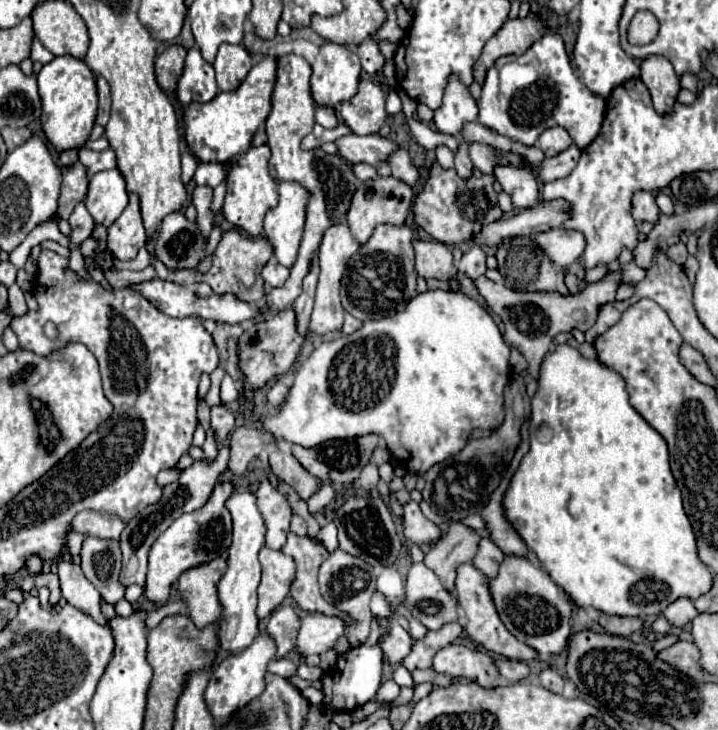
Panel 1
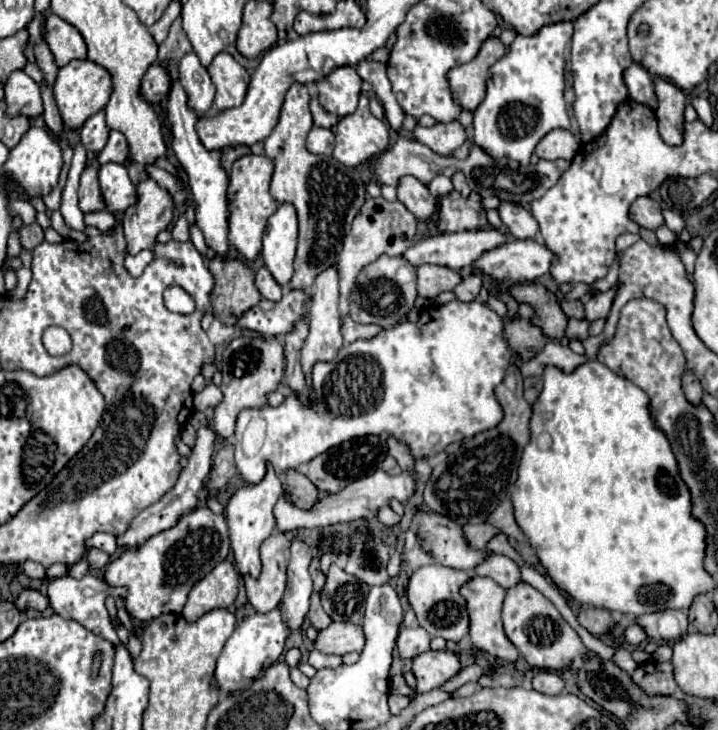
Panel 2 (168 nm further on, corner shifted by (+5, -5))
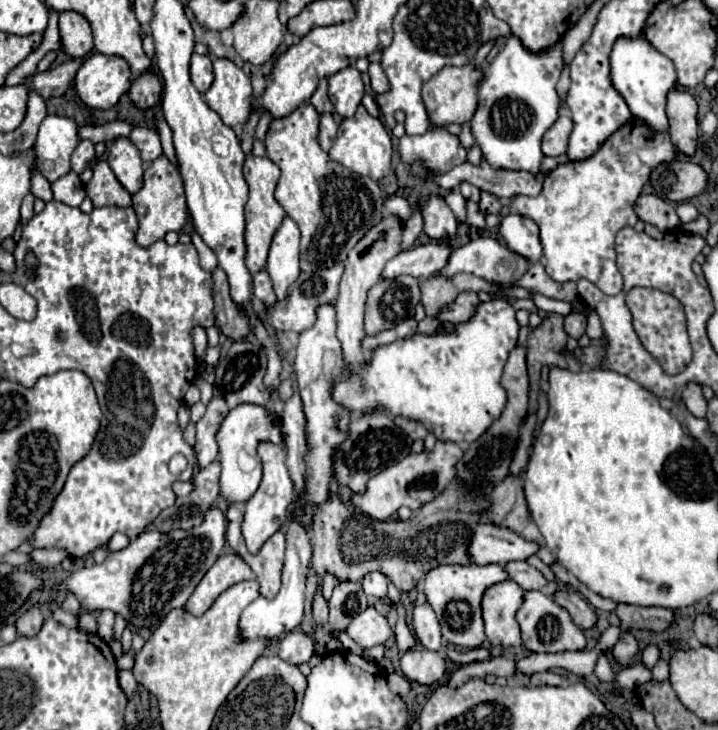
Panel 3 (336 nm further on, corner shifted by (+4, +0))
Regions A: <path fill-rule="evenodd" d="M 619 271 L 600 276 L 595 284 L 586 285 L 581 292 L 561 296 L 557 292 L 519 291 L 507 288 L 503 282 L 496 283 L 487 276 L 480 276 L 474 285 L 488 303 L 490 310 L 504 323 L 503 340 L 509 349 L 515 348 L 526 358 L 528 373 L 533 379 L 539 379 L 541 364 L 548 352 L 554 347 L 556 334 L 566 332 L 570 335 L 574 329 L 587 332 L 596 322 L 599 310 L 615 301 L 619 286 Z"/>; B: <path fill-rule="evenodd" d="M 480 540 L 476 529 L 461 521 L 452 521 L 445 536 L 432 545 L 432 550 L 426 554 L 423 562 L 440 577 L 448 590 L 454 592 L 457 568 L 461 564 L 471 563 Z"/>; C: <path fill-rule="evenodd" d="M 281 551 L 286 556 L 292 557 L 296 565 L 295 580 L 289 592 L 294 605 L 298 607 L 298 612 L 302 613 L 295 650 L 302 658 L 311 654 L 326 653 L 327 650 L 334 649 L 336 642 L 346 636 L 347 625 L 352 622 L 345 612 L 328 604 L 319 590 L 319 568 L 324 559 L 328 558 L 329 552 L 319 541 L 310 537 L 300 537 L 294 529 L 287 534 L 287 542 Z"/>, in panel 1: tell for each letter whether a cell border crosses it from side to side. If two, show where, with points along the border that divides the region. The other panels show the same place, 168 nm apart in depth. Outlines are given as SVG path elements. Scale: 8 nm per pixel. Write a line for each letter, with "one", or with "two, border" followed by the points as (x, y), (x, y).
A: one
B: one
C: two, border (302, 613), (318, 611), (326, 615), (336, 615), (347, 624)

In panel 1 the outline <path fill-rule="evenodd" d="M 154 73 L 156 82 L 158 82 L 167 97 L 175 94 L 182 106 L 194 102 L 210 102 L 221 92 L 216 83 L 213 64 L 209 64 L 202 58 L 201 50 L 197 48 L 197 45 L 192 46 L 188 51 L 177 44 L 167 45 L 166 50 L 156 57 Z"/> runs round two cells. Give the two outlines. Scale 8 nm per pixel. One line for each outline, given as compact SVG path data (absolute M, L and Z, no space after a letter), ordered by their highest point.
M177 44L167 45L162 54L157 55L154 64L156 82L169 97L175 93L177 84L182 77L187 50Z
M197 45L192 46L187 51L183 74L178 81L175 96L182 106L187 106L194 102L210 102L219 92L221 90L216 83L213 64L202 58Z

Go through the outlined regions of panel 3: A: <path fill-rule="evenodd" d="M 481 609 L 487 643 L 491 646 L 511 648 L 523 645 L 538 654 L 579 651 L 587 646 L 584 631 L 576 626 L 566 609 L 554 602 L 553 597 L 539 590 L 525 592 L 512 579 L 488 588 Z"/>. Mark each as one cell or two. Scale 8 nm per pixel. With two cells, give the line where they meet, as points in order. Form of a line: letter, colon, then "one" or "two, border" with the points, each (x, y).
A: two, border (525, 592), (523, 602), (515, 614), (523, 644)

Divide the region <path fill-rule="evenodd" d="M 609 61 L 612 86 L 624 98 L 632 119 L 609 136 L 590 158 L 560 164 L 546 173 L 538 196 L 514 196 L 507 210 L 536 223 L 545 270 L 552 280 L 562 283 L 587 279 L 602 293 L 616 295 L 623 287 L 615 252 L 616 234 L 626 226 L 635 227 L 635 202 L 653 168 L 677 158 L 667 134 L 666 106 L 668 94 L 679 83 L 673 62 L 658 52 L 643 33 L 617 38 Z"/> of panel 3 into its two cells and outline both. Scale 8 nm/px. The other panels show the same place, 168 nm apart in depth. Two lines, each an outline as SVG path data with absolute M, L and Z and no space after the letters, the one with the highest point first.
M641 33L635 37L620 36L617 38L609 61L612 86L624 98L632 119L643 122L652 132L667 133L669 129L666 112L667 96L679 85L676 67L670 58L658 52Z
M631 119L621 126L612 136L604 141L597 152L586 160L569 161L560 164L552 172L545 174L540 194L535 197L526 195L514 196L508 204L508 212L532 219L536 223L545 270L556 282L577 282L587 279L593 282L606 295L622 292L623 276L617 265L615 237L619 230L626 226L635 227L638 221L635 202L641 194L642 187L649 182L653 168L660 163L668 163L677 158L677 150L669 138L669 134L658 134L647 128L643 122Z

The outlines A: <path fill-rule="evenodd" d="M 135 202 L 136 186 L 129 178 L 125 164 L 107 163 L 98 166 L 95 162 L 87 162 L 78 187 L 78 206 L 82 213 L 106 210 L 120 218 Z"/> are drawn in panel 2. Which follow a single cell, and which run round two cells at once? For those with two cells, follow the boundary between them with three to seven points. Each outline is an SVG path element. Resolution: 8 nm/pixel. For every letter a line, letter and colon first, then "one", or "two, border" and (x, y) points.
A: two, border (98, 166), (97, 182), (104, 209)

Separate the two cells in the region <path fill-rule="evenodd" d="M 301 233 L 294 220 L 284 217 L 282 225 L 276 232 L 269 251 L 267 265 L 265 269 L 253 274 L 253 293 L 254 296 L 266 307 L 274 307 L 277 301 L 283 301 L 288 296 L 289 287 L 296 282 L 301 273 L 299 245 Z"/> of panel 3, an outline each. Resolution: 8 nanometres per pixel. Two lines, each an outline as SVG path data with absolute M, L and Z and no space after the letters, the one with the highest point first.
M285 216L272 240L267 265L265 265L277 301L287 298L290 285L296 282L301 273L300 242L301 233L296 222Z
M266 269L253 274L253 293L266 307L274 307L277 304L276 293L274 293L272 281Z

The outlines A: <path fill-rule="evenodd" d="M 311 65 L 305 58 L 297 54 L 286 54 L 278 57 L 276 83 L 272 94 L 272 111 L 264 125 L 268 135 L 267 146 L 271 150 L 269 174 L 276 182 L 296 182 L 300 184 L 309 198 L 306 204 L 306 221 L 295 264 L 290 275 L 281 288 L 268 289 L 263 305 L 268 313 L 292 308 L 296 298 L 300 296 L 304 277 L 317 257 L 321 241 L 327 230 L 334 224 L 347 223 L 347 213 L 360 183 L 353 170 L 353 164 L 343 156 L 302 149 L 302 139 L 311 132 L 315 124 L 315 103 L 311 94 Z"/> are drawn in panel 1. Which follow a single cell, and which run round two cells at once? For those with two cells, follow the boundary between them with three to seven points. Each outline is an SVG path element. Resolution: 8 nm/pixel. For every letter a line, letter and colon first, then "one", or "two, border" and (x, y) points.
A: one

